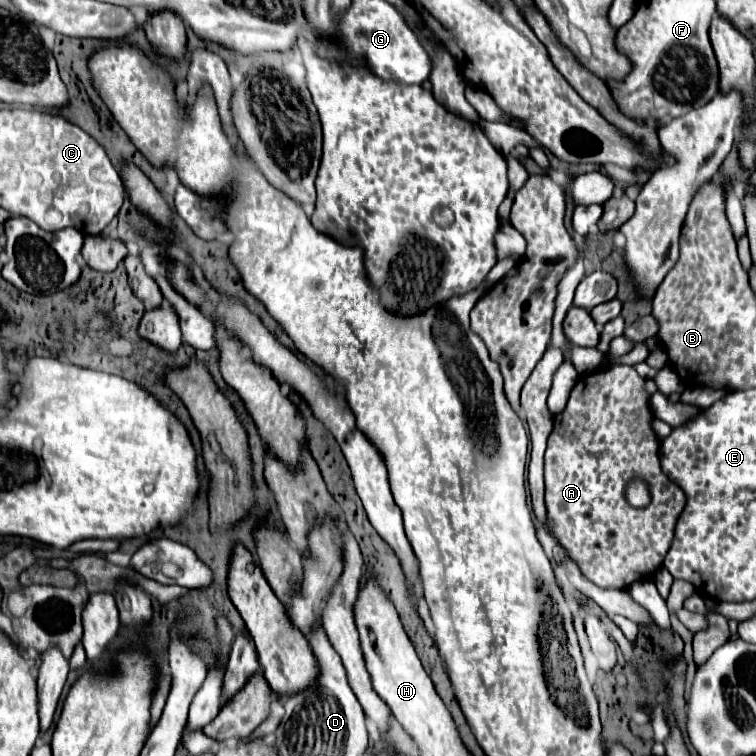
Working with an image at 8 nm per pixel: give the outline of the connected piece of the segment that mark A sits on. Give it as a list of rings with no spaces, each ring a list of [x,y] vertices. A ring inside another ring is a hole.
[[[614,366],[580,376],[566,408],[554,416],[554,430],[544,456],[546,532],[552,532],[550,536],[578,564],[582,576],[600,588],[628,588],[632,582],[642,580],[642,576],[652,578],[670,550],[676,520],[686,504],[684,492],[660,468],[660,440],[652,430],[652,420],[644,378],[632,366]],[[632,478],[642,478],[648,484],[652,500],[644,508],[634,508],[626,500],[624,492]]]

